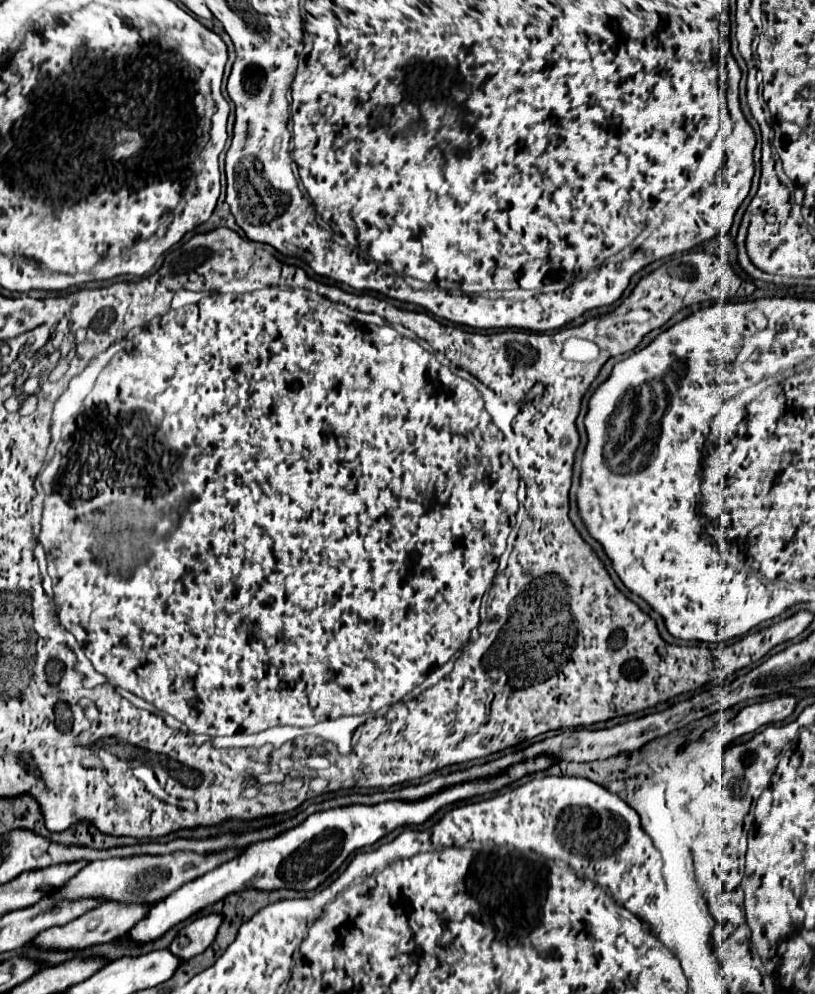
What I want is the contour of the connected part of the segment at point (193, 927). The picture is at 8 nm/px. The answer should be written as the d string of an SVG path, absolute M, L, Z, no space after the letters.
M221 915L199 917L187 927L183 927L167 949L175 953L179 961L189 961L191 957L203 953L213 943L219 925L221 925Z

